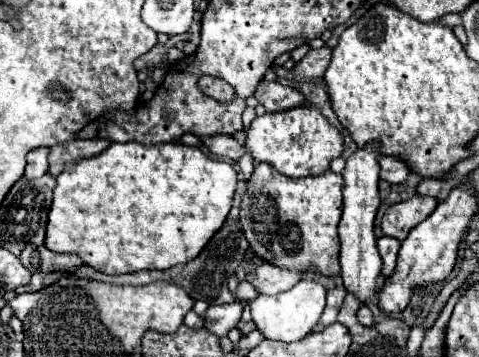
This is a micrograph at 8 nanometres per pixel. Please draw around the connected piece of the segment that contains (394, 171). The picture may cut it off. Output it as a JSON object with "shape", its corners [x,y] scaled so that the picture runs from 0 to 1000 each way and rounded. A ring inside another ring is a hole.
{"shape":[[[793,437],[789,459],[793,459],[793,499],[814,515],[839,515],[856,487],[852,465],[823,437]]]}

